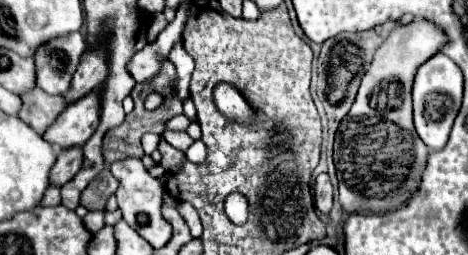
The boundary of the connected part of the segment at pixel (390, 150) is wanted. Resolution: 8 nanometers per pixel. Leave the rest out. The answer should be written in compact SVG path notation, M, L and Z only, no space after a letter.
M416 18L410 24L398 24L382 42L382 46L376 50L370 68L362 76L362 84L350 108L350 114L346 114L346 118L340 122L336 140L334 140L334 164L340 180L338 192L340 192L340 204L344 212L372 214L372 212L396 210L396 208L402 208L410 200L410 196L418 190L420 176L430 150L418 138L412 124L412 84L414 84L414 74L418 66L422 66L426 58L438 54L446 42L448 42L448 36L442 32L440 26L434 26L434 22Z

